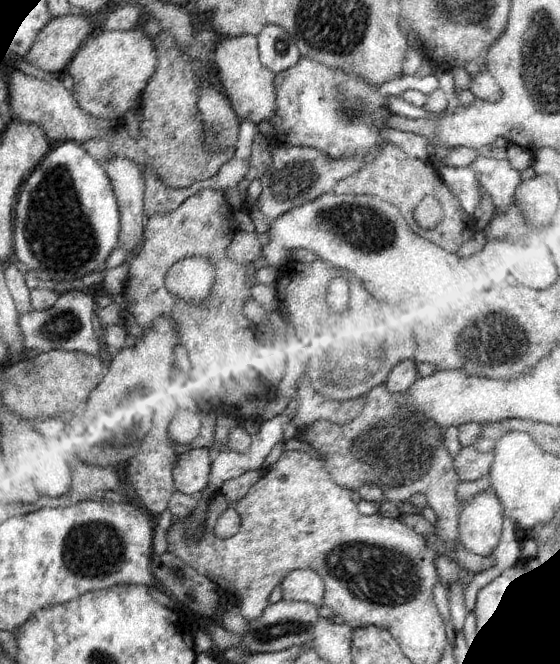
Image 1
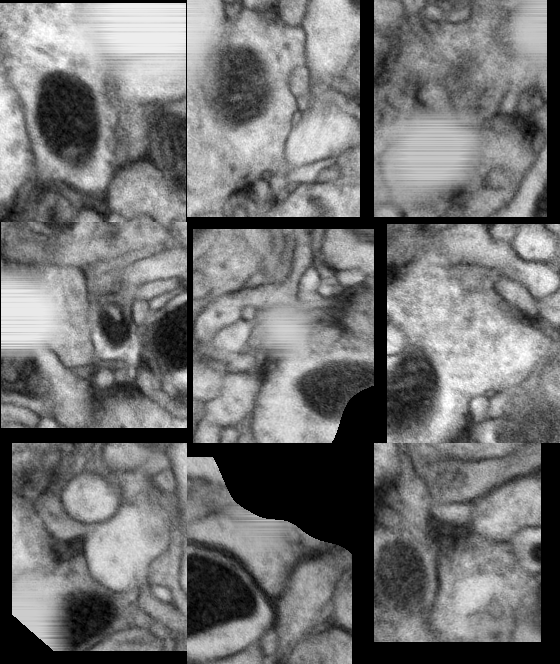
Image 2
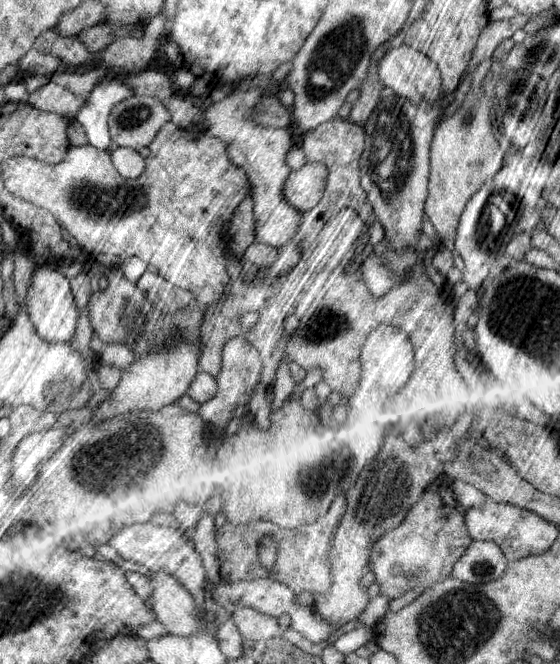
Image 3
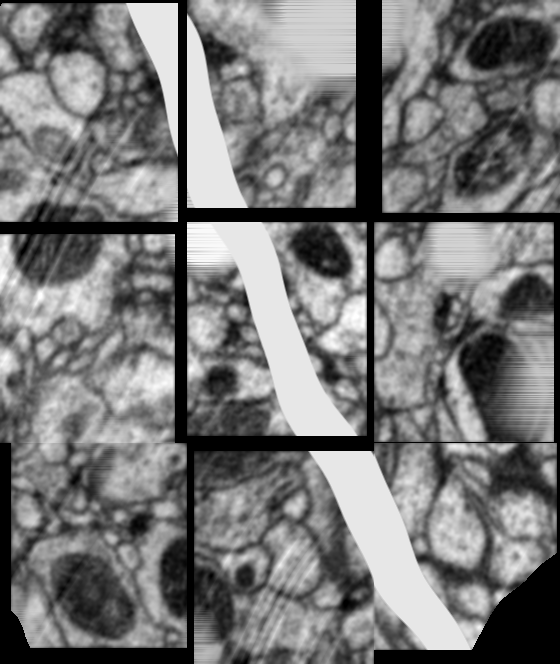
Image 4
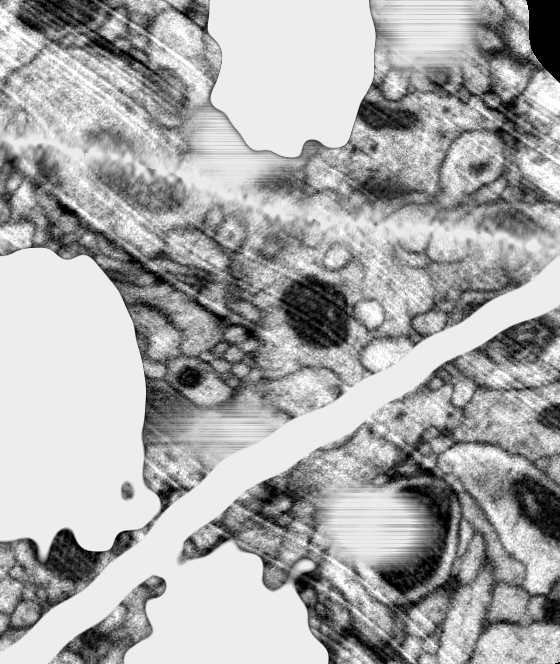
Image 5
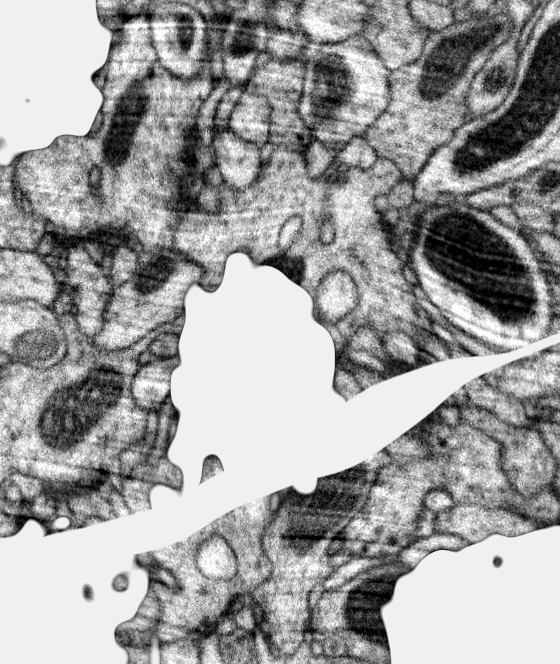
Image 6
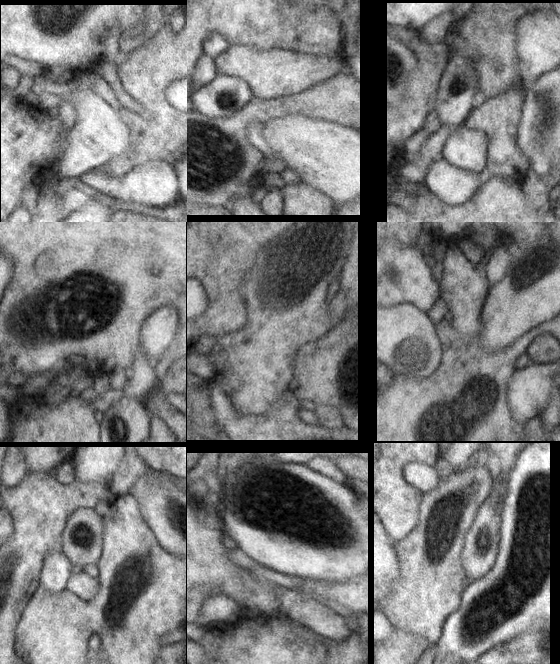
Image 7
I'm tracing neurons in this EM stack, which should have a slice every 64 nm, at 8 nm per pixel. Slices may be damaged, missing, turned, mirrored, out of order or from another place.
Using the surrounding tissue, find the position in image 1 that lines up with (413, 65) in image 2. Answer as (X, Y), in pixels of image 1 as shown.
(245, 391)

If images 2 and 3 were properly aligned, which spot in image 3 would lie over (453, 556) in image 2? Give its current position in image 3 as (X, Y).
(429, 514)

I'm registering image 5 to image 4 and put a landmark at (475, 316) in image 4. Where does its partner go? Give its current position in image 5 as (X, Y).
(436, 471)

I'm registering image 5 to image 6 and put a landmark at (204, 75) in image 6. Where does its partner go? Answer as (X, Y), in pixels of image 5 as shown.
(449, 190)

